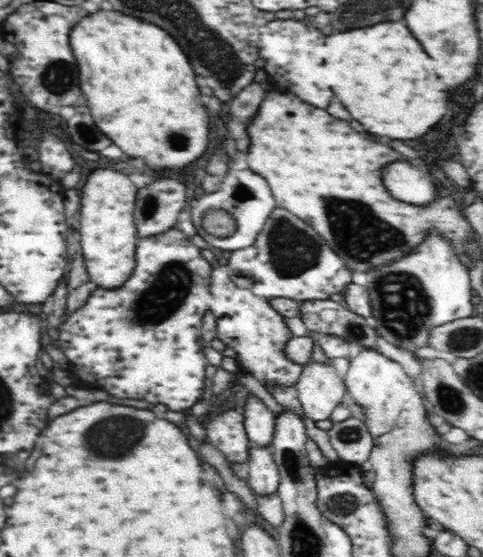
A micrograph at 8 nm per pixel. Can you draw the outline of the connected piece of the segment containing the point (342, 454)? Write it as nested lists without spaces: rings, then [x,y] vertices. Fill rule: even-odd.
[[[348,417],[343,422],[333,424],[327,433],[341,462],[360,466],[368,460],[373,447],[373,436],[366,421]]]

